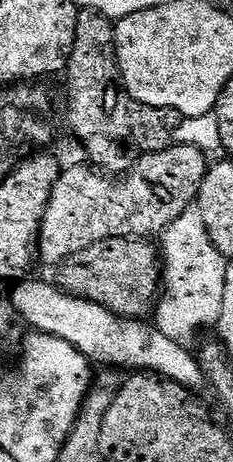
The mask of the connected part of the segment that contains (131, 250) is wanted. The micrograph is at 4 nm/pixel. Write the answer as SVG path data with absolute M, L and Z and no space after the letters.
M113 238L110 242L102 243L89 256L71 261L65 267L65 285L69 293L84 297L89 302L98 302L121 318L149 319L149 314L151 317L155 313L160 287L164 282L159 251L150 246L153 245L149 241L129 238Z

